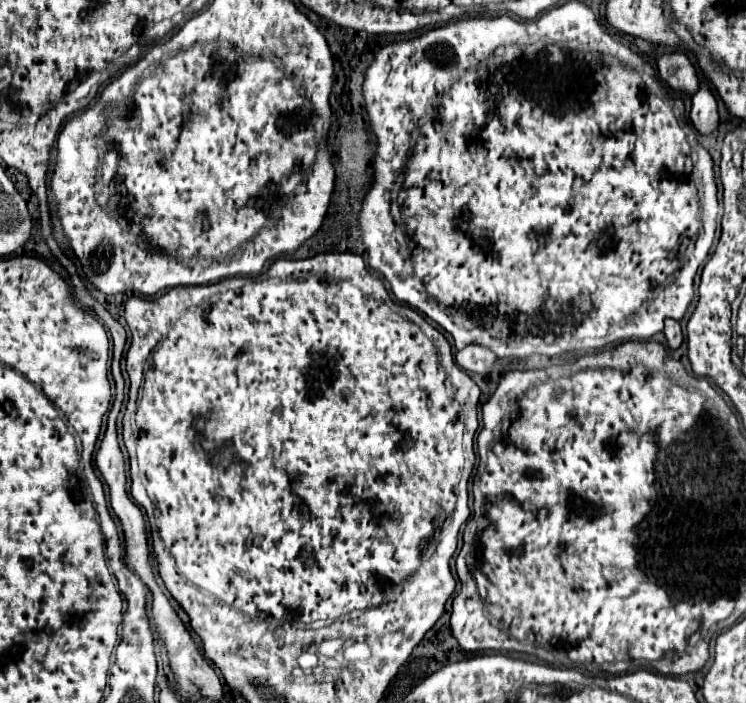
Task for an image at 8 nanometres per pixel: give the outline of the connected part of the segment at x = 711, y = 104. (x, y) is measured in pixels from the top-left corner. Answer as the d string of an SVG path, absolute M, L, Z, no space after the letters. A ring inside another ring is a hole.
M704 83L696 91L696 95L692 97L690 119L692 119L694 127L702 135L714 133L718 129L718 125L720 125L720 117L718 117L718 109L716 109L716 99L714 99L714 95L710 93L710 89Z

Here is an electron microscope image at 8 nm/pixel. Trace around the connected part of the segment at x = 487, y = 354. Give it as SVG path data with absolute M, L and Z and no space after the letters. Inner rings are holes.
M466 345L464 349L456 351L456 363L466 369L480 375L486 375L496 361L496 355L490 349L484 349L480 345Z

